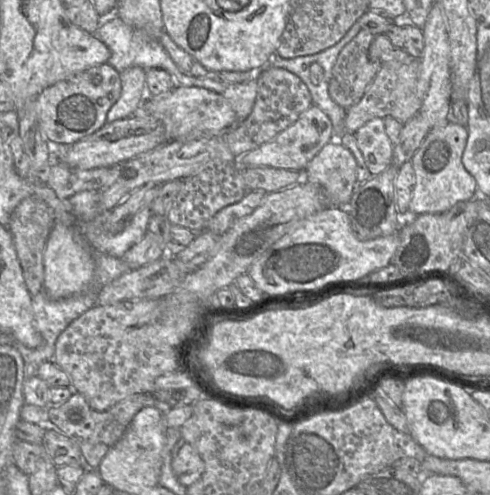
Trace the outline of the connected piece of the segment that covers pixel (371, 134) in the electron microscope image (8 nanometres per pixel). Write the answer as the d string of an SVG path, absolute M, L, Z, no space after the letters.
M374 118L355 133L357 146L372 176L384 172L390 165L394 145L385 132L384 119Z

